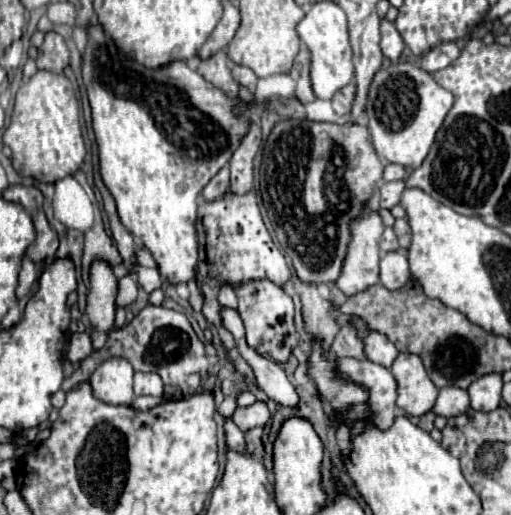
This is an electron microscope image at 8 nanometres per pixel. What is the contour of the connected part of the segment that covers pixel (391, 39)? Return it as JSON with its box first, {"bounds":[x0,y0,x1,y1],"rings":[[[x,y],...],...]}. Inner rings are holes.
{"bounds":[381,20,405,64],"rings":[[[383,20],[381,22],[381,52],[383,52],[383,56],[395,64],[395,62],[399,62],[403,48],[405,48],[405,44],[403,44],[397,28],[393,26],[393,22]]]}

